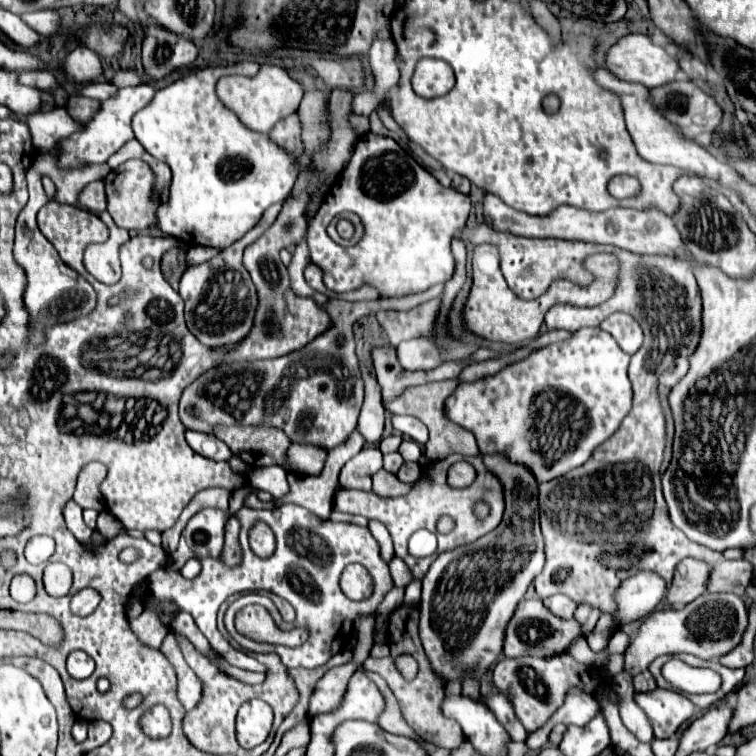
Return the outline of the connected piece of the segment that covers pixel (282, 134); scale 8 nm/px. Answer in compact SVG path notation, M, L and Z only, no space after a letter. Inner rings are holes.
M290 115L286 119L282 119L272 131L270 131L272 141L278 141L278 145L290 149L294 155L302 153L302 141L298 141L300 137L300 121L298 115Z

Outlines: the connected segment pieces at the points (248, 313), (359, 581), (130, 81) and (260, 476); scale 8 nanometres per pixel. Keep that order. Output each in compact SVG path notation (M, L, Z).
M248 233L210 261L188 267L180 279L180 295L186 303L186 325L208 347L236 343L250 331L258 297L256 287L242 265L242 253L246 247Z
M358 563L348 565L342 573L340 579L340 587L342 591L350 597L350 599L364 599L372 593L372 581L370 575L366 573L366 569Z
M120 69L120 71L114 73L110 83L120 89L130 87L130 85L140 85L144 83L144 79L140 75L136 75L136 71L132 71L132 69Z
M262 467L262 469L254 469L250 473L250 485L258 491L268 491L274 499L282 497L288 489L288 481L286 481L286 471L280 467Z

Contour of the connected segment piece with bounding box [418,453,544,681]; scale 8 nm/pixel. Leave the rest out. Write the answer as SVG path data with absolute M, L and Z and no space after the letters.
M480 453L486 469L496 473L504 487L504 517L502 523L488 533L486 537L474 541L474 545L464 545L462 549L452 549L440 553L440 557L430 565L428 573L422 579L422 601L420 601L420 621L418 631L424 645L424 651L432 663L432 669L440 679L452 681L456 677L464 677L468 671L478 673L480 677L488 671L488 667L496 661L502 651L506 627L524 599L528 585L544 567L544 539L540 531L540 507L538 507L538 481L532 471L522 465L510 461L502 453Z

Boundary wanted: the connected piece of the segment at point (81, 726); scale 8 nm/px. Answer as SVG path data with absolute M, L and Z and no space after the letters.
M76 719L72 727L72 737L74 737L76 741L84 741L88 735L88 725L88 721Z

